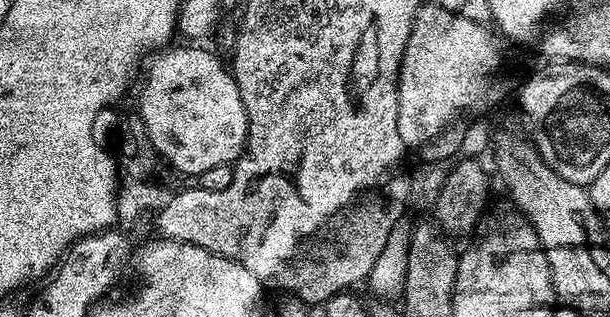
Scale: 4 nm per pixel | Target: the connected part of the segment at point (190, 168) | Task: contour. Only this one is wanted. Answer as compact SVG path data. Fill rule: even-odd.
M189 46L193 48L166 47L156 53L148 61L141 84L141 97L137 104L141 107L139 117L146 126L146 132L160 159L169 163L182 177L203 174L203 170L212 170L214 166L233 164L245 150L249 141L249 119L243 106L243 98L239 94L237 79L232 71L213 52L201 48L205 46Z

